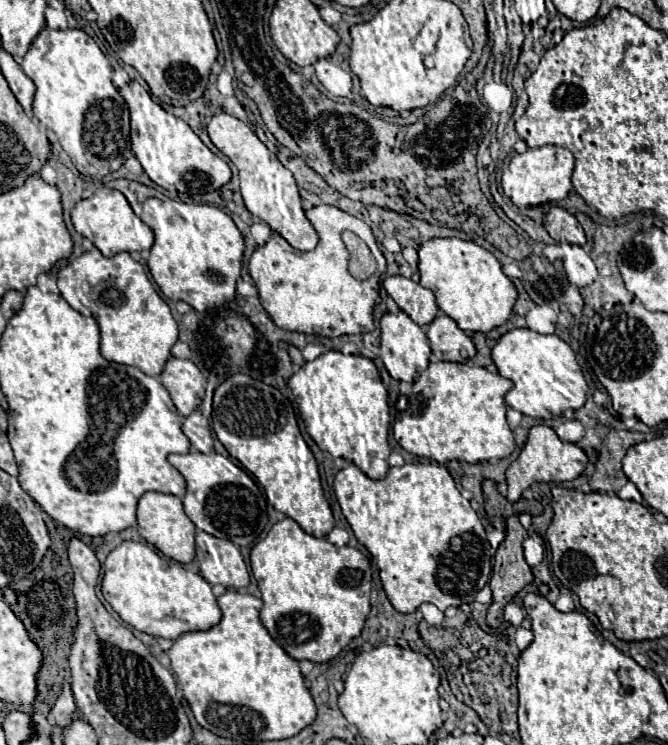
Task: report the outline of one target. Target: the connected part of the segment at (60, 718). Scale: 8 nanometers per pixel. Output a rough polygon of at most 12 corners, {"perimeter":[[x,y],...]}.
{"perimeter":[[70,682],[52,708],[58,728],[66,728],[76,716]]}

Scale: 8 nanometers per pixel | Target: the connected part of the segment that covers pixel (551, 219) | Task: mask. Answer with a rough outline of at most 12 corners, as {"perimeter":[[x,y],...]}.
{"perimeter":[[560,206],[546,214],[556,242],[586,244],[576,216]]}

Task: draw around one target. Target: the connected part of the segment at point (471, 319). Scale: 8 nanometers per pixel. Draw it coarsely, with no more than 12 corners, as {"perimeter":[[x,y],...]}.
{"perimeter":[[434,238],[420,284],[464,332],[502,326],[518,292],[486,248]]}

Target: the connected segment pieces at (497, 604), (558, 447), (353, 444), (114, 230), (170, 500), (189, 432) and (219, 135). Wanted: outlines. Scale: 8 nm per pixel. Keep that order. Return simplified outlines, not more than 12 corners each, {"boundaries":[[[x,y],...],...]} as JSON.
{"boundaries":[[[506,520],[496,550],[486,622],[498,628],[504,606],[534,580],[522,554],[528,532]],[[532,426],[506,470],[510,502],[534,482],[578,478],[584,450]],[[330,350],[288,382],[320,450],[388,472],[388,392]],[[118,190],[72,210],[76,232],[104,256],[150,250],[154,232]],[[146,492],[138,534],[176,562],[194,560],[196,526],[172,494]],[[194,410],[182,422],[190,444],[212,452],[210,422]],[[226,112],[212,144],[238,168],[246,208],[296,250],[318,234],[292,172]]]}

